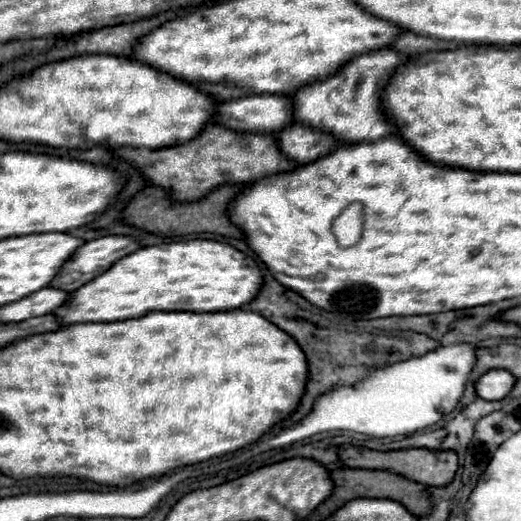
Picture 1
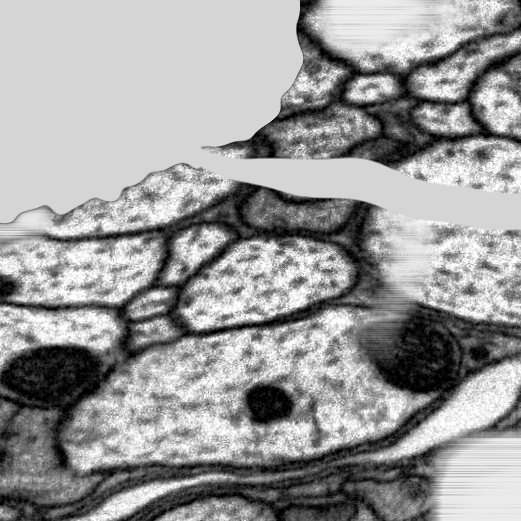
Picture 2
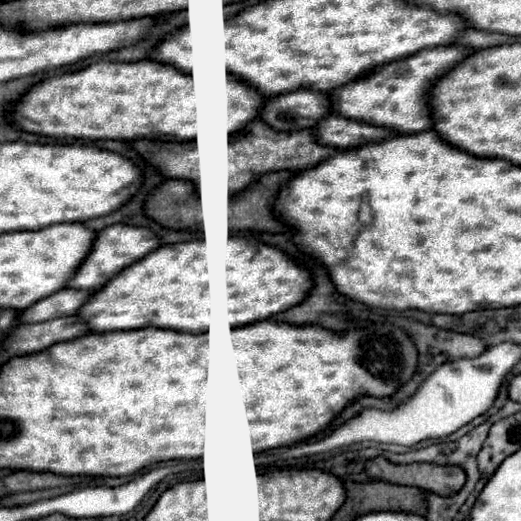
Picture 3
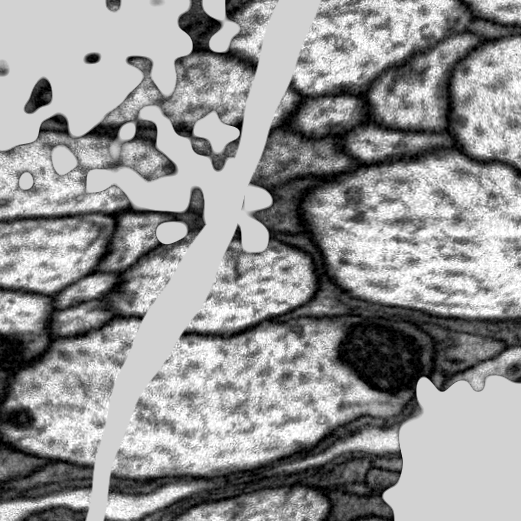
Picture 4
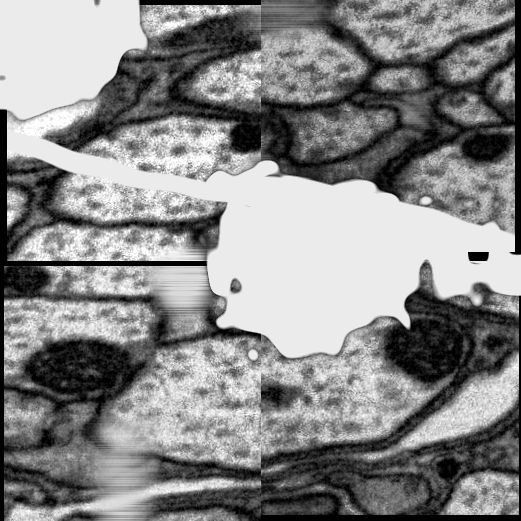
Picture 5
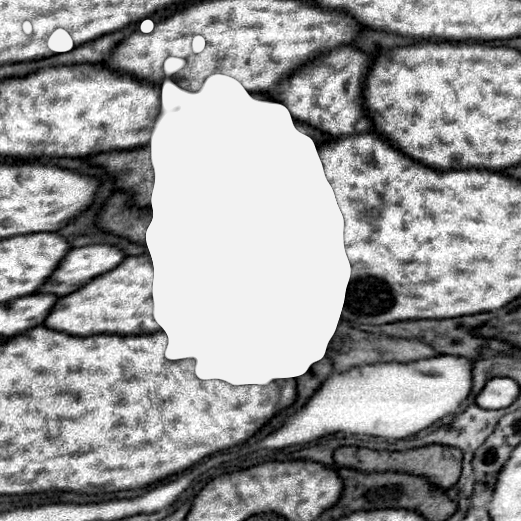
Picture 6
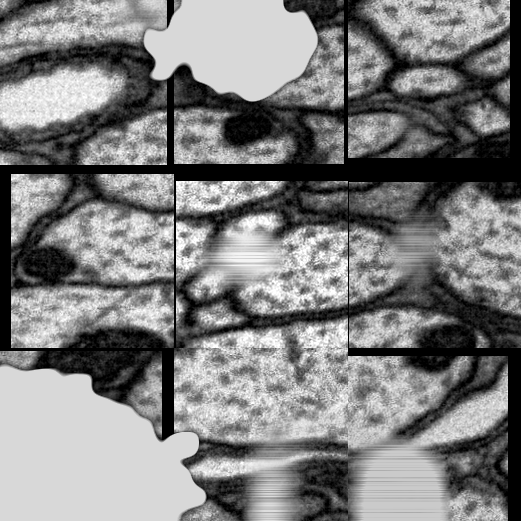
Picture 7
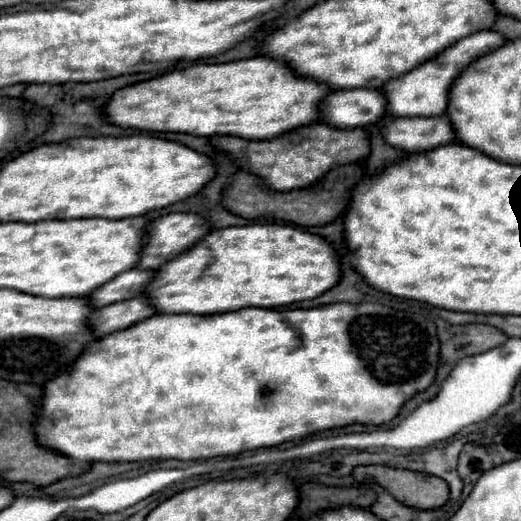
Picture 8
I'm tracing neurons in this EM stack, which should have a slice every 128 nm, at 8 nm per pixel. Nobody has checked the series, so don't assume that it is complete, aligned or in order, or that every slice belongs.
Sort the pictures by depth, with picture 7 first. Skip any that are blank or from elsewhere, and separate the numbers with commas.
7, 5, 2, 8, 4, 3, 1, 6

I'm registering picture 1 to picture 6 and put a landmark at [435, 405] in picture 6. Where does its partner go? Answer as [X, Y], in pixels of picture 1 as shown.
[424, 400]

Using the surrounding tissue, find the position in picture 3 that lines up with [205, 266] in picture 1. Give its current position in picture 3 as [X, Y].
[201, 276]

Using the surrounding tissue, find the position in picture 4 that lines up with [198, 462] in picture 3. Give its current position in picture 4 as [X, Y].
[231, 476]

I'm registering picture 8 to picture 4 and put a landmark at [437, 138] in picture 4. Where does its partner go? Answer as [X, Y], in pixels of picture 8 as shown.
[419, 129]

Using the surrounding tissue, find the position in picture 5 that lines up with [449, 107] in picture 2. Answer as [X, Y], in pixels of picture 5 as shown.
[444, 97]

